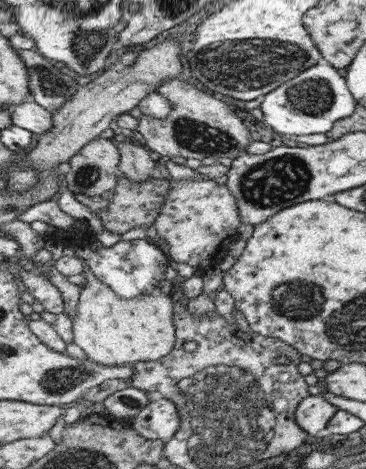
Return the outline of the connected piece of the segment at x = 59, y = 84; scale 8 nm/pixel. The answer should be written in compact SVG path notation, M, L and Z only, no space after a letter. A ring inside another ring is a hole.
M19 49L17 54L28 71L32 99L49 112L60 109L82 89L83 82L76 75L63 73L36 49Z

